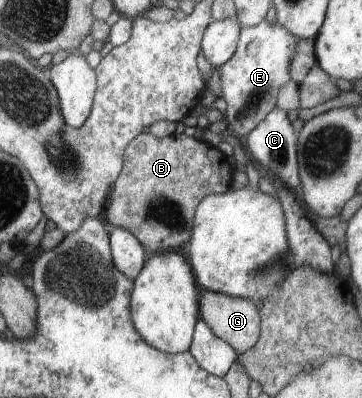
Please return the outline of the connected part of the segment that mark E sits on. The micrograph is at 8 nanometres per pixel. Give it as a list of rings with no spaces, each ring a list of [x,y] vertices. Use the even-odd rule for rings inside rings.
[[[262,21],[254,27],[242,27],[236,53],[230,61],[217,68],[222,86],[221,97],[227,103],[224,117],[231,135],[244,140],[268,113],[276,109],[280,89],[291,80],[290,63],[298,43],[300,39],[278,22]]]

